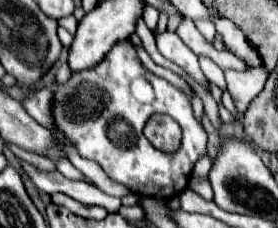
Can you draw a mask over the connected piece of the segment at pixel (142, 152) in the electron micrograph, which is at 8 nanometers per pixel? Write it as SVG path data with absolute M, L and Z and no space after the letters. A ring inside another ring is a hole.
M130 39L118 41L102 63L88 71L74 73L66 85L54 87L54 119L60 131L76 143L80 155L100 163L112 179L132 187L134 191L148 191L148 195L170 199L188 187L194 163L206 155L206 131L194 119L188 99L168 81L146 71L134 55L138 53ZM134 77L144 77L152 85L154 99L150 103L134 99L130 89ZM82 87L88 87L94 93L92 103L80 103ZM154 113L166 113L182 127L182 145L174 153L158 151L144 137L142 127Z

